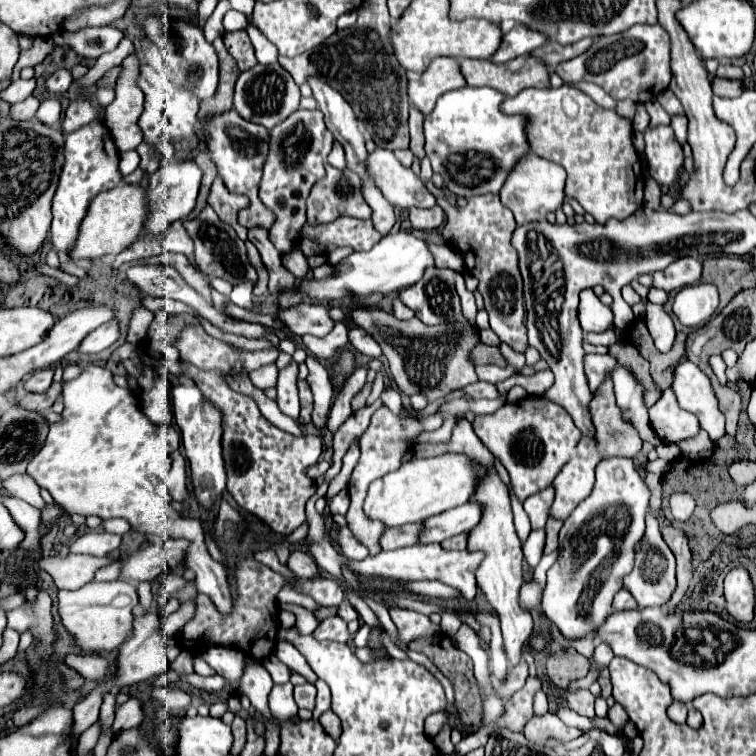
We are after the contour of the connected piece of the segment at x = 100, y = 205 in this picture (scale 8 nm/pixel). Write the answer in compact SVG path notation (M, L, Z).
M120 184L112 190L96 194L86 210L86 216L80 224L78 238L70 250L72 260L96 260L106 256L116 256L126 250L132 242L136 242L142 234L142 222L146 220L146 192L142 186Z

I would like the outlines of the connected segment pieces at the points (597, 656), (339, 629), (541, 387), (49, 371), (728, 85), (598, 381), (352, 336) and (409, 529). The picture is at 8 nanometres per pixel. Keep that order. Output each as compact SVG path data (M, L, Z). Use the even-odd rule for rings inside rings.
M602 642L602 644L598 644L598 646L594 648L592 658L594 658L594 662L596 662L600 668L604 668L604 666L608 666L610 660L614 658L614 652L612 652L612 650Z
M326 618L318 624L318 628L312 634L316 640L334 640L334 642L348 642L348 622L342 618Z
M546 370L546 372L538 372L538 374L534 374L534 376L510 376L508 380L500 382L500 384L496 384L496 386L498 386L500 390L508 392L508 390L510 390L512 386L516 386L516 384L522 384L528 394L542 394L542 392L546 392L546 390L554 384L554 374Z
M46 368L46 370L38 370L34 372L26 382L24 388L28 392L46 392L52 384L52 376L54 376L54 368Z
M714 78L712 80L712 90L714 90L714 94L718 94L722 98L736 98L738 94L744 92L744 82L742 80L722 80L722 78Z
M584 354L584 374L592 392L596 392L602 386L602 382L612 374L614 368L616 368L616 358L612 358L610 354L606 356Z
M350 326L348 328L348 340L350 340L350 344L358 350L358 352L362 352L362 354L366 354L366 356L370 356L370 358L380 358L382 356L382 350L380 350L380 346L374 342L374 338L370 338L370 334L366 334L362 328L358 328L358 326Z
M406 524L406 526L384 530L384 534L380 538L380 548L382 550L396 550L396 548L416 544L418 542L418 526L420 524Z

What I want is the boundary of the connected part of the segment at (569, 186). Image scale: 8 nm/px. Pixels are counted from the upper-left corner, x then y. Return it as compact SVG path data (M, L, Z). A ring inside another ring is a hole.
M560 86L552 90L524 90L514 98L506 98L500 104L504 114L518 114L526 118L526 140L530 144L530 152L540 158L552 160L566 170L566 196L576 198L582 208L594 216L596 222L606 222L608 218L628 218L634 214L644 202L644 170L640 158L632 144L632 120L618 116L614 110L600 108L590 96L576 88Z

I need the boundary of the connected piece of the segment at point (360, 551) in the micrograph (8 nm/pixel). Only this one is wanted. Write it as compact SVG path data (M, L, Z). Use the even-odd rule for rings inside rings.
M342 526L336 534L336 546L338 546L338 552L348 556L348 558L354 558L354 560L362 560L364 556L368 556L368 550L366 546L362 546L346 526Z

